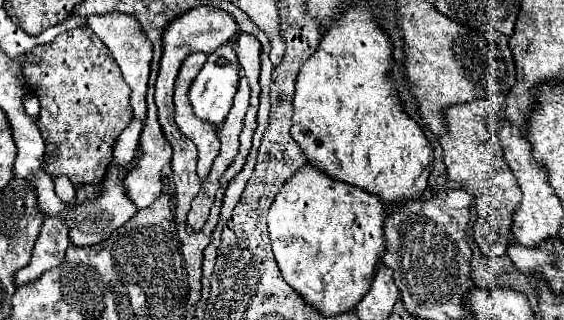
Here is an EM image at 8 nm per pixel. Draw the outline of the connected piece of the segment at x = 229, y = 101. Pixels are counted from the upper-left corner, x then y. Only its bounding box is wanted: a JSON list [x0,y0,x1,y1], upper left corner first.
[189,39,239,127]

